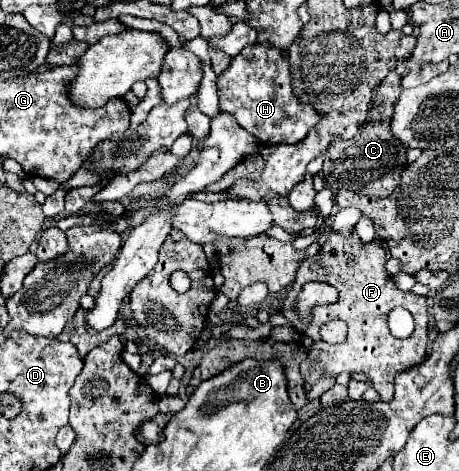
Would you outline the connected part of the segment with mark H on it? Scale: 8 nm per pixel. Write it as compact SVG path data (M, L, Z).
M252 44L246 46L238 56L234 56L228 70L222 72L222 76L218 76L218 96L220 110L230 112L238 120L238 124L250 134L254 134L262 144L298 144L304 140L310 128L314 128L314 124L322 120L322 116L318 116L318 112L312 106L304 106L296 100L290 86L290 64L286 52L270 44Z

